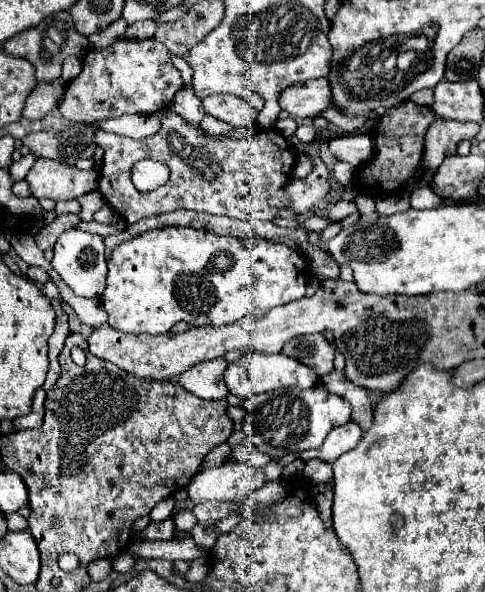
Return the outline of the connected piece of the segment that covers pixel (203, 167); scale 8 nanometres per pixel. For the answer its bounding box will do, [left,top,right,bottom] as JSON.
[96,108,296,224]

